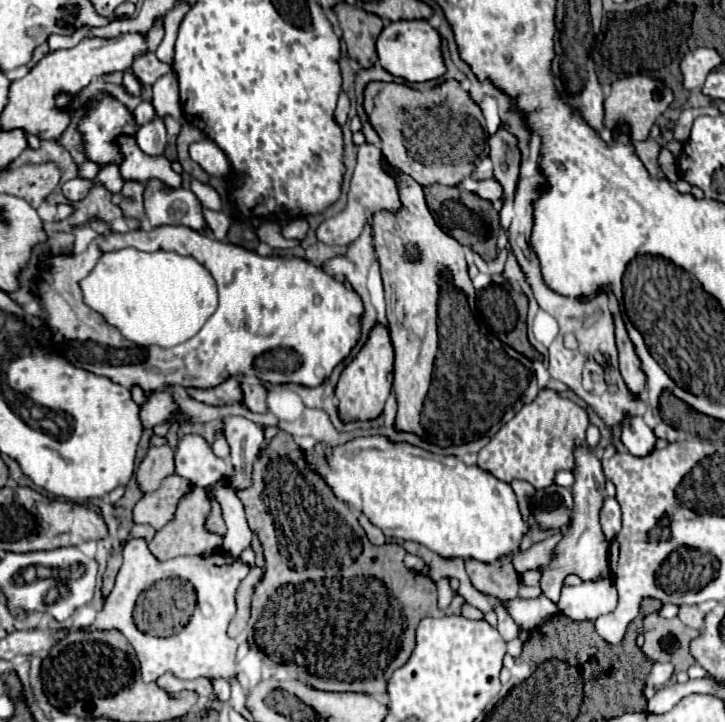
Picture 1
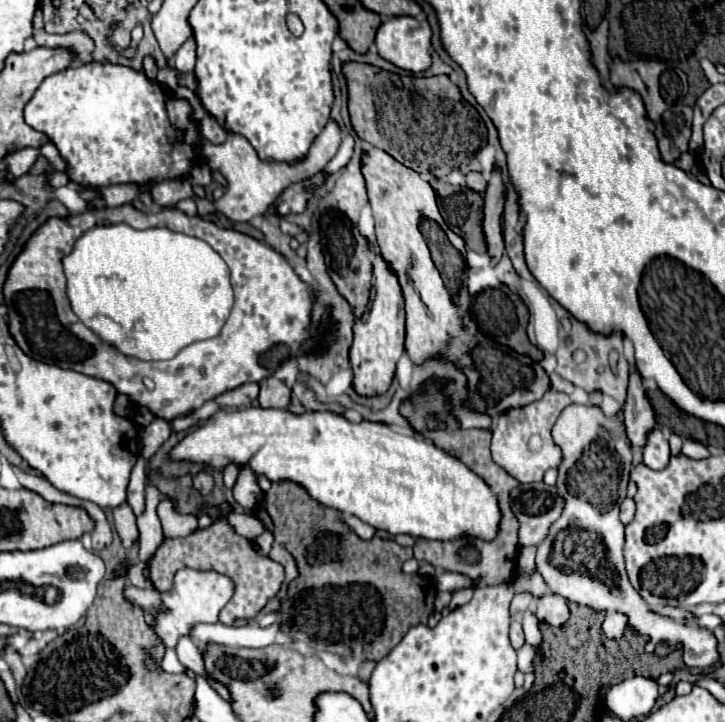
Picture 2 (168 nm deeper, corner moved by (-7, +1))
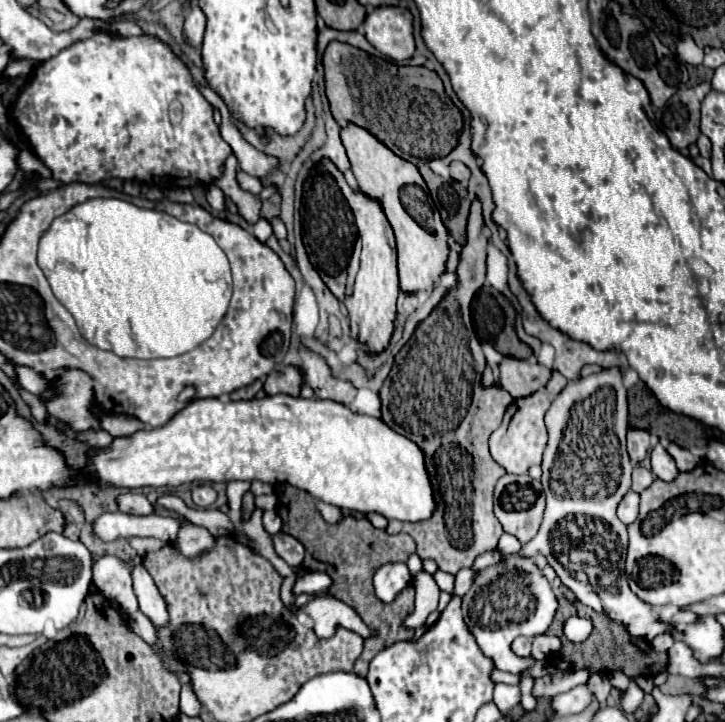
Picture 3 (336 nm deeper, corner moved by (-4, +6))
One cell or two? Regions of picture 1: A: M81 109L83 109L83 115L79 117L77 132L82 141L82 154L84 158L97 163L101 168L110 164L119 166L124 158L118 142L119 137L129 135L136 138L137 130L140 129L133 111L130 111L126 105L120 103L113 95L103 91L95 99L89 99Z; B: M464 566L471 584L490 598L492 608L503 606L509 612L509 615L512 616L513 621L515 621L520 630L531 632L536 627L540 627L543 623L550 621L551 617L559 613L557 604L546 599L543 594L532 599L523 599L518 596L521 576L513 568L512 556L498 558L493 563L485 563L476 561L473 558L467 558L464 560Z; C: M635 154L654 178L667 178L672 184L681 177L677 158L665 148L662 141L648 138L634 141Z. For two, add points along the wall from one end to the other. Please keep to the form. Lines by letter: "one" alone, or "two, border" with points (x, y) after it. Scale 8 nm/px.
A: one
B: two, border (517, 597), (503, 599), (492, 596), (490, 598)
C: two, border (664, 147), (657, 155), (657, 162), (663, 176)

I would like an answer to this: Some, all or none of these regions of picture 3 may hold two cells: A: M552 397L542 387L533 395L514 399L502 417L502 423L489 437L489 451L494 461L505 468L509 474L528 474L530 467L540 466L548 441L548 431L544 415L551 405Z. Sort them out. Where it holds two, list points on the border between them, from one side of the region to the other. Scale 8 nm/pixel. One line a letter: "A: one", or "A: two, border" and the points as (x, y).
A: one

